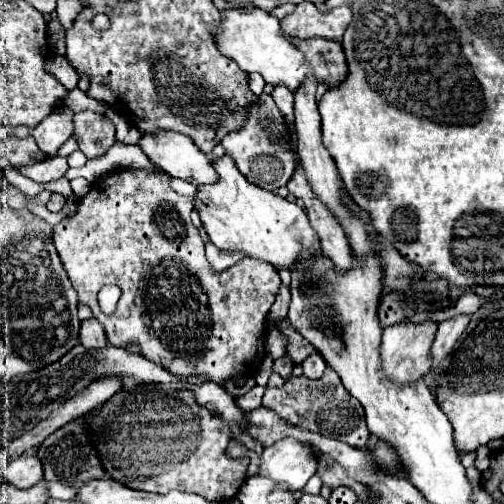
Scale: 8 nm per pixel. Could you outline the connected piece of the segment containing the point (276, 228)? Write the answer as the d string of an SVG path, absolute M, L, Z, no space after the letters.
M227 156L215 158L213 166L219 180L197 188L195 210L201 216L205 232L219 250L245 252L245 256L267 260L275 268L291 268L301 248L319 248L317 232L309 226L303 208L251 184Z

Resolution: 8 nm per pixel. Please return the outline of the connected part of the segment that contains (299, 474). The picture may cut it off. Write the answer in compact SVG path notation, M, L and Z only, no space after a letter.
M283 438L261 454L261 476L287 484L293 492L301 490L317 472L317 450L297 442L297 438Z

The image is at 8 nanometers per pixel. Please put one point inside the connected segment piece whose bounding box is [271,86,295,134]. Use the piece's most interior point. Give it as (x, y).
(283, 98)

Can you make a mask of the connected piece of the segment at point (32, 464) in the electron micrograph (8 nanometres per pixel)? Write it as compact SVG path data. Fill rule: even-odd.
M19 456L9 460L3 480L17 488L31 488L43 480L43 466L37 456Z

